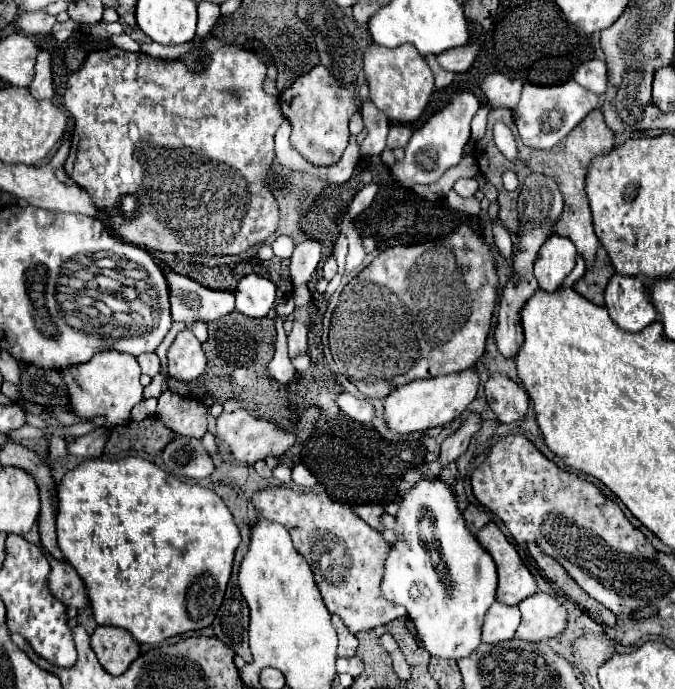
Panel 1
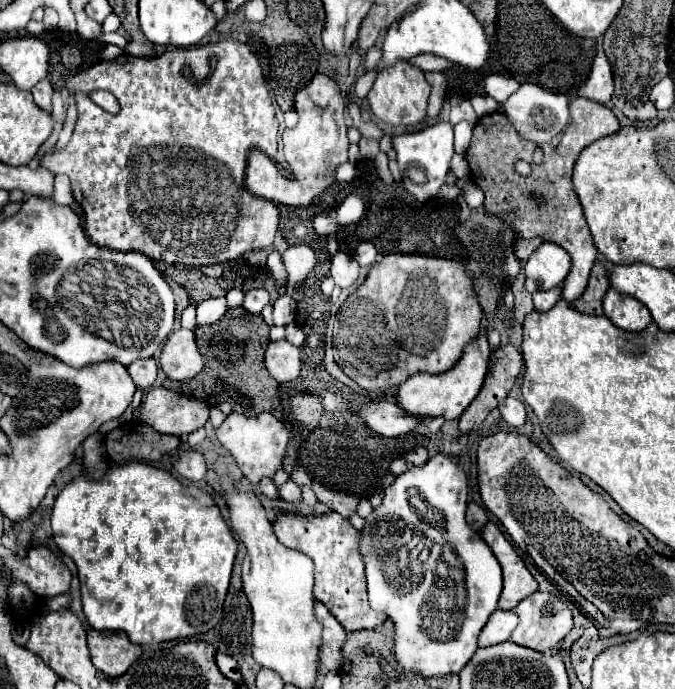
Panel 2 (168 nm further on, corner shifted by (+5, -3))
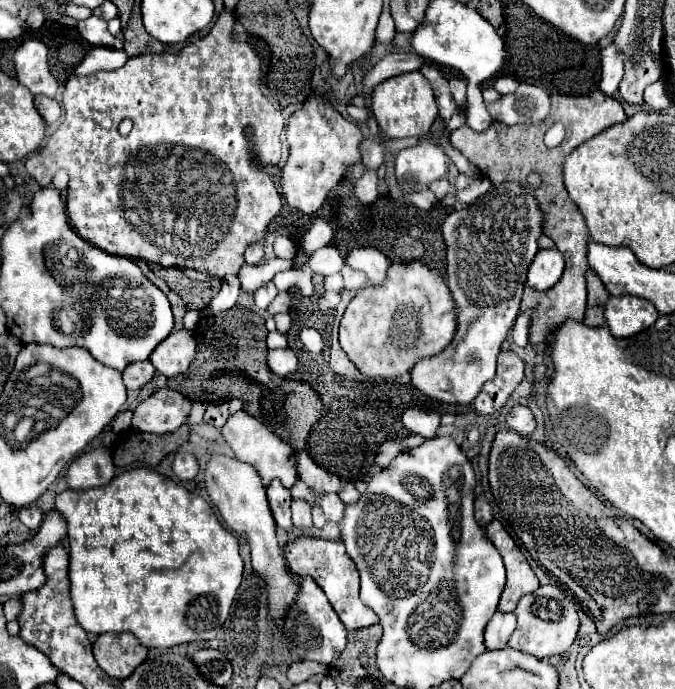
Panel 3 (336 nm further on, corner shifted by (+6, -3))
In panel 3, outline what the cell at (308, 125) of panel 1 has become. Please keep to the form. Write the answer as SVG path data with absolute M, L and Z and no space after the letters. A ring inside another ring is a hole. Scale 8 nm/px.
M312 94L306 106L290 116L286 140L290 156L282 170L282 194L292 208L314 214L322 206L326 194L344 179L346 168L362 162L360 142L364 140L364 134L356 122L350 122L332 110L320 94Z

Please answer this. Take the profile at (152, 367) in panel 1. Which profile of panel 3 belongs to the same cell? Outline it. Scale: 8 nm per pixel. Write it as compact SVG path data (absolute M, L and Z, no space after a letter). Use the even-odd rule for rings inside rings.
M150 360L144 362L134 362L132 366L128 366L128 370L124 370L124 384L126 388L142 388L146 386L152 378L154 378L156 370L152 366Z

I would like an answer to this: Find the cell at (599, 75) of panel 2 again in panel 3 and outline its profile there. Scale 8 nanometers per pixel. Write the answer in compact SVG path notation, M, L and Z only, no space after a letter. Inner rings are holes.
M610 44L608 48L602 50L602 80L600 80L600 90L604 94L614 96L614 92L618 90L618 84L622 80L622 72L624 72L624 60L622 60L622 52L616 44Z

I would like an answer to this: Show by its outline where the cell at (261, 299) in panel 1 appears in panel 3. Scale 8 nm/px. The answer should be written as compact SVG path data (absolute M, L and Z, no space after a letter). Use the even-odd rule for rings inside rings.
M268 282L268 284L260 286L260 288L254 292L256 306L258 306L258 308L262 308L262 310L266 310L266 308L268 308L268 304L276 298L276 294L278 294L278 288L274 286L274 282Z

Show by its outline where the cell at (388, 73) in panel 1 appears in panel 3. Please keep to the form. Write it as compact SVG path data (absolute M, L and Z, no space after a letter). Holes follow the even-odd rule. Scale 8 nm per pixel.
M418 70L388 78L380 86L376 86L376 90L372 94L372 110L376 114L380 130L388 138L422 136L432 128L434 120L438 118L438 108L436 108L432 88L428 86L426 78Z

